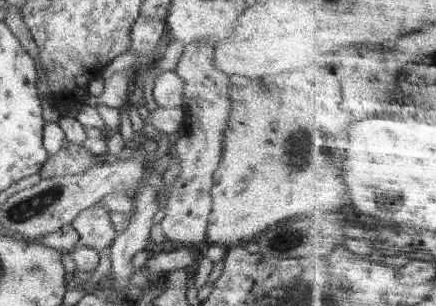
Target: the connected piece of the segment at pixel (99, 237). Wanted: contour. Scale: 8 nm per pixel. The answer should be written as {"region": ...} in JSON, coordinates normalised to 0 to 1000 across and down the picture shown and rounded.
{"region":[[[236,667],[195,680],[167,716],[165,742],[181,768],[181,797],[227,820],[248,824],[268,775],[259,745],[250,683]]]}

